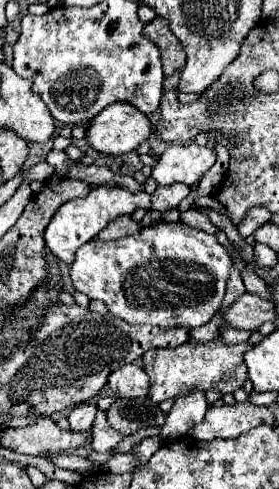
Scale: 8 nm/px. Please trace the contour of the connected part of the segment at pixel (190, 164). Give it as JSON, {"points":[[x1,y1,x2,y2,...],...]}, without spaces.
{"points":[[172,144,164,150,156,166,152,168,152,178,158,186,170,186,176,182,198,184,198,180,216,162,216,152,210,146]]}

